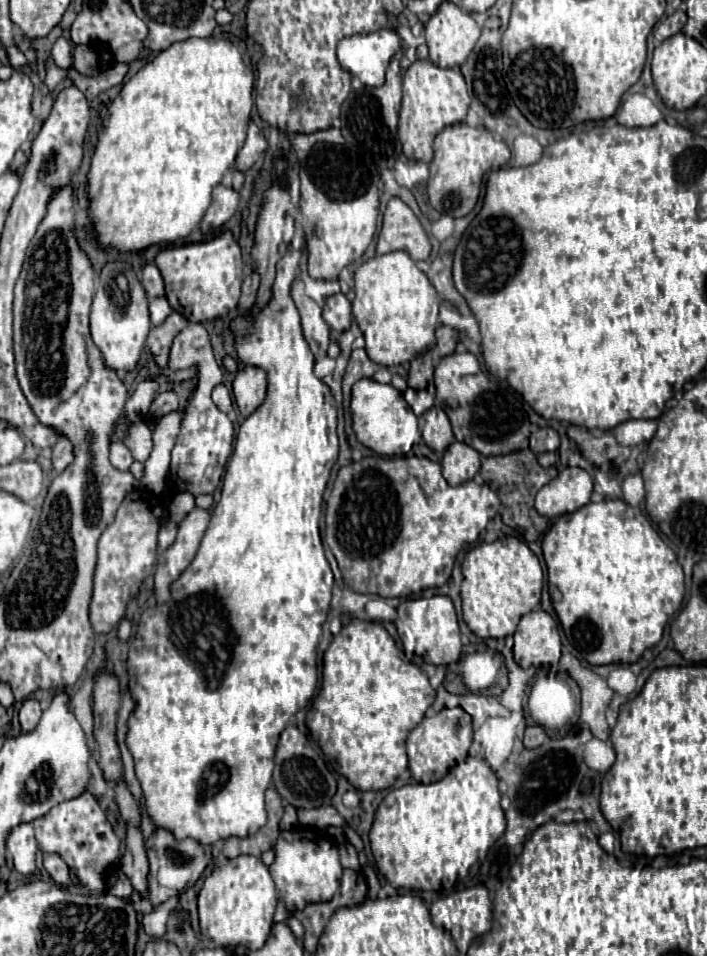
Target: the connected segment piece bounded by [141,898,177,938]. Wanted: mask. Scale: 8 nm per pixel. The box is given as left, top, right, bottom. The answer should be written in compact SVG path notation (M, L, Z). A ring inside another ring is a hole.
M169 898L167 902L155 906L153 912L145 914L141 920L145 934L153 938L161 938L166 933L167 920L171 916L171 910L175 910L175 906L177 906L177 898Z

